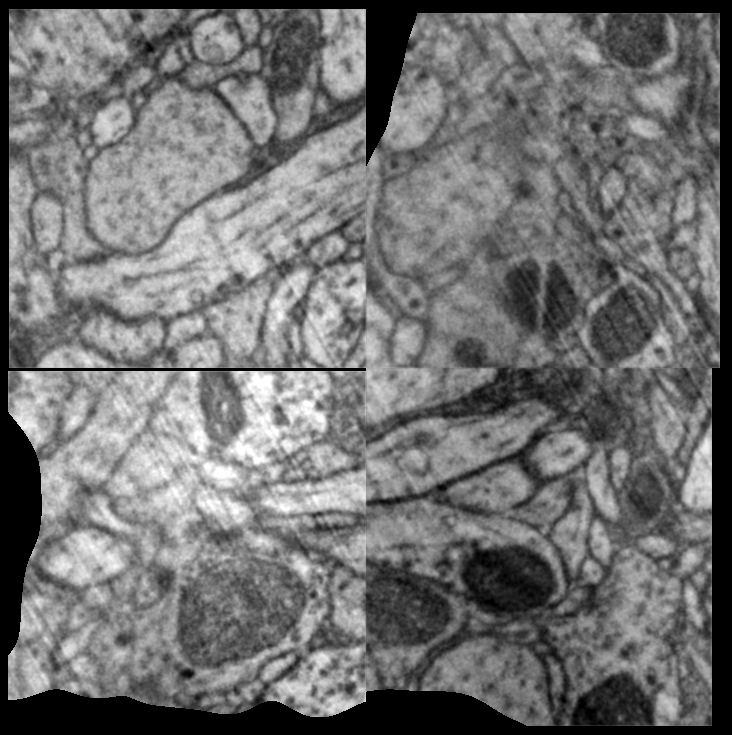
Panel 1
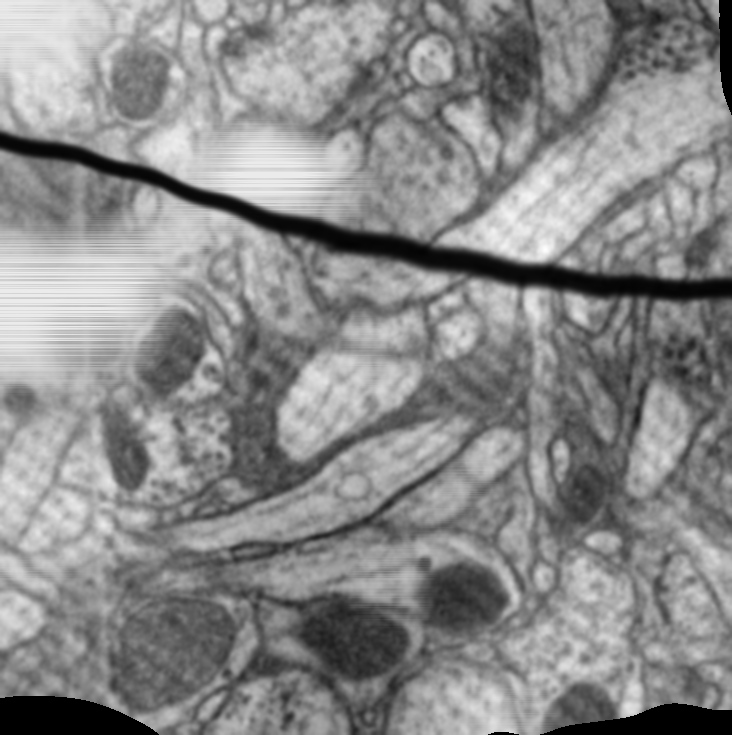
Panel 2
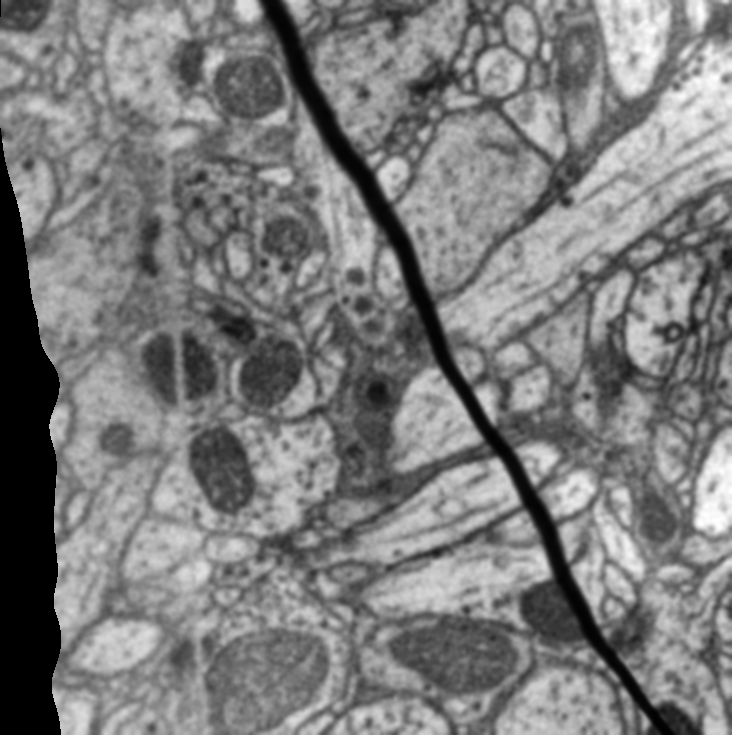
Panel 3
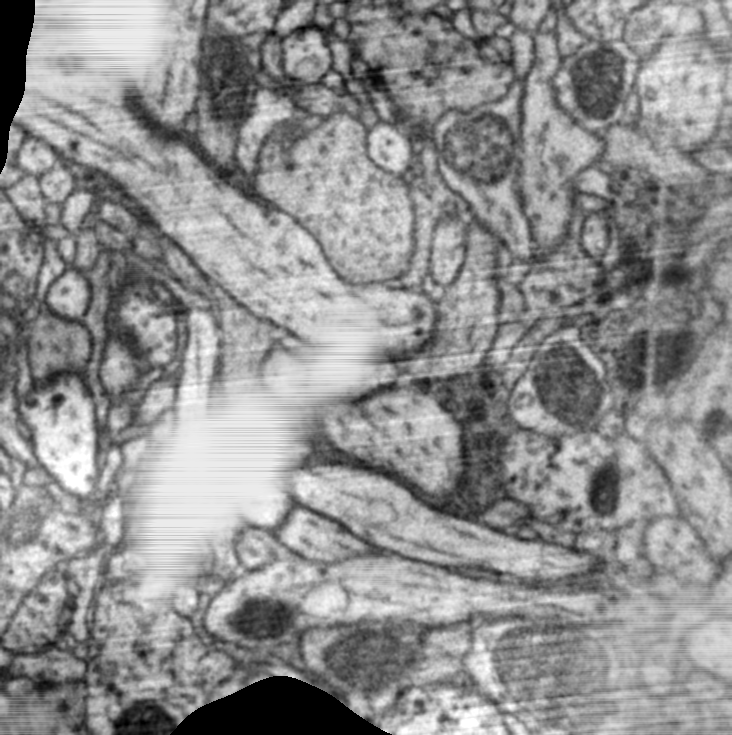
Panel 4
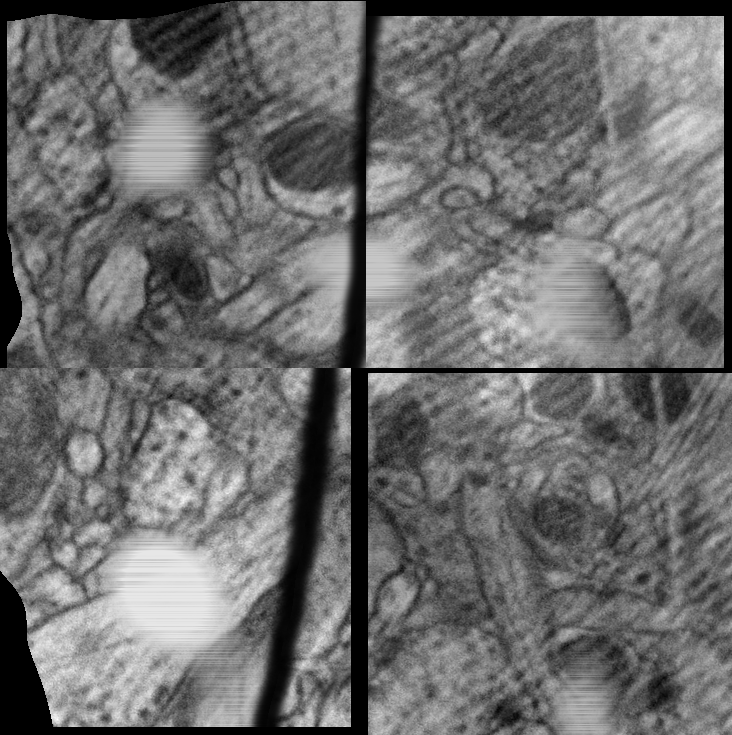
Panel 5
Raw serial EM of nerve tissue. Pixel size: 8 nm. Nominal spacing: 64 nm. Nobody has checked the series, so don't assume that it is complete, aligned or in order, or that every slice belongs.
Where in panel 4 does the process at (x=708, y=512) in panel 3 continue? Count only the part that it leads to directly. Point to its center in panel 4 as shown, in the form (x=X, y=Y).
(x=59, y=415)

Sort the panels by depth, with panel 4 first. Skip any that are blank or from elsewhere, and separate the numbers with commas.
4, 2, 1, 3, 5

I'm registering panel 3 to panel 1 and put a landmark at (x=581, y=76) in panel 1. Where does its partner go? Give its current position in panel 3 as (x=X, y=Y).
(x=193, y=137)

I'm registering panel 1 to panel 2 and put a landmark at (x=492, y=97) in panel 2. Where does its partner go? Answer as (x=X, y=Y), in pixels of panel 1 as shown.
(x=272, y=81)

